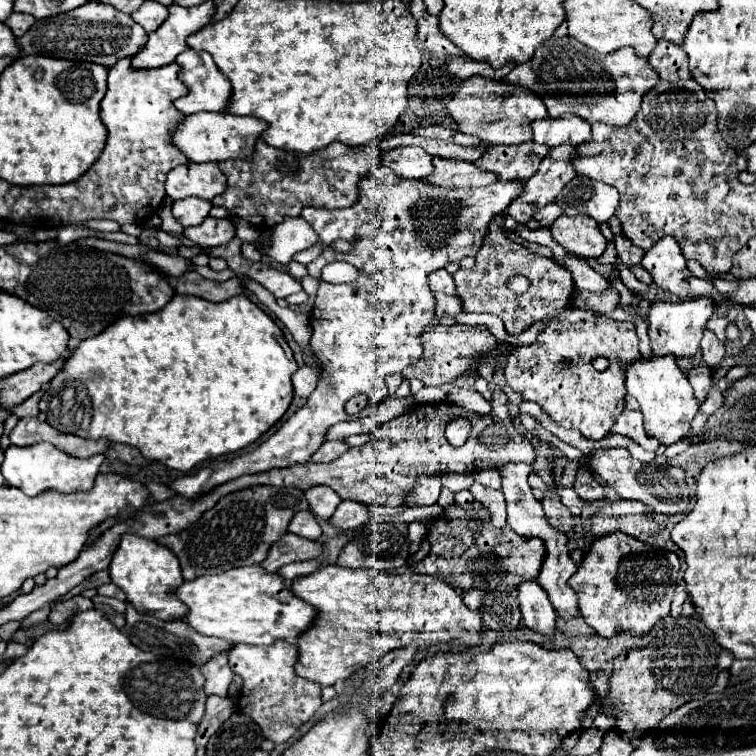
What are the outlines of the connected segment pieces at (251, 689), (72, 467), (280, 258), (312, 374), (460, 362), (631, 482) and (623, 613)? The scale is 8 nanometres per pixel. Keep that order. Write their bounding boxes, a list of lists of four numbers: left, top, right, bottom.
[[229,643,321,743],[3,443,103,497],[263,217,317,265],[291,363,319,397],[403,323,497,387],[587,449,691,515],[569,533,679,637]]

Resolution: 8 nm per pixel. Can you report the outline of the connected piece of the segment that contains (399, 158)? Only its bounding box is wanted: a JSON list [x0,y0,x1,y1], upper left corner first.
[379,147,433,179]

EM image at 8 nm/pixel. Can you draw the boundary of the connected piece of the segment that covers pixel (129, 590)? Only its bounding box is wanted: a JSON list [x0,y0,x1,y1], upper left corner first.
[109,535,187,621]

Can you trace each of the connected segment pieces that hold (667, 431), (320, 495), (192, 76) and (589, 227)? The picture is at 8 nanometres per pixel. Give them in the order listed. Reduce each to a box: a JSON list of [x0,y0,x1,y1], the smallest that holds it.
[[621,355,699,445],[305,485,341,521],[175,47,231,115],[551,215,607,257]]

